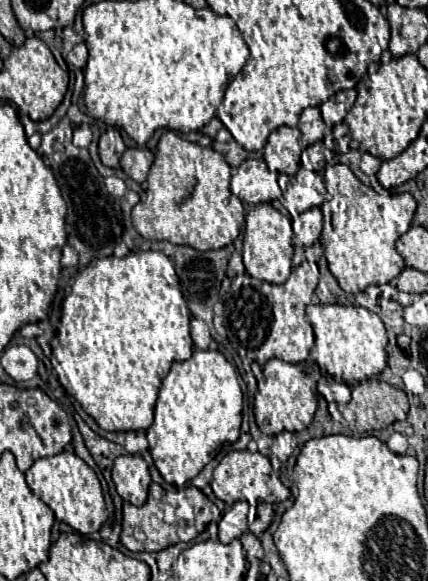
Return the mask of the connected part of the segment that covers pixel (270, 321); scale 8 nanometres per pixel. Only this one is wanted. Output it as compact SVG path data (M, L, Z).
M308 261L292 269L292 275L282 285L262 283L248 273L236 275L226 299L228 341L236 353L240 357L248 357L248 361L256 361L258 365L264 365L272 357L288 363L304 361L314 345L314 331L304 315L304 309L312 299L319 278L318 266Z

